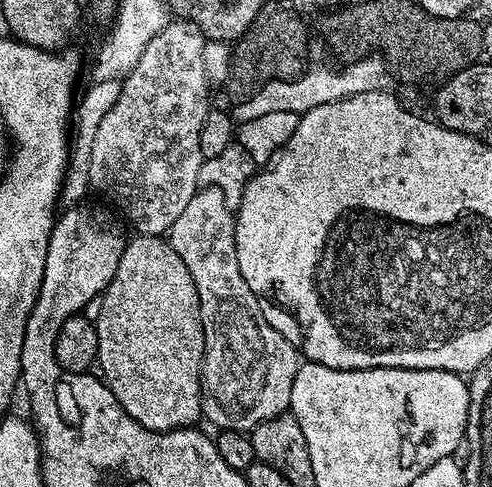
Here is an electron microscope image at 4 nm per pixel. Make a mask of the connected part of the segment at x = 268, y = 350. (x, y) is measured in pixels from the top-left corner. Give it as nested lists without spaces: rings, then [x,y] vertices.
[[[200,188],[190,198],[186,210],[178,214],[174,226],[166,233],[168,245],[186,262],[186,270],[190,270],[190,278],[194,278],[194,286],[198,290],[198,302],[204,327],[204,357],[200,371],[200,406],[203,419],[217,424],[217,429],[226,432],[251,433],[258,422],[266,422],[275,416],[281,416],[290,408],[290,390],[294,390],[294,378],[298,374],[302,357],[295,346],[286,342],[270,322],[266,322],[266,314],[262,314],[262,306],[258,306],[258,298],[250,286],[246,286],[246,278],[242,278],[242,270],[238,270],[238,250],[234,242],[236,218],[233,205],[226,202],[222,190],[217,188]]]

